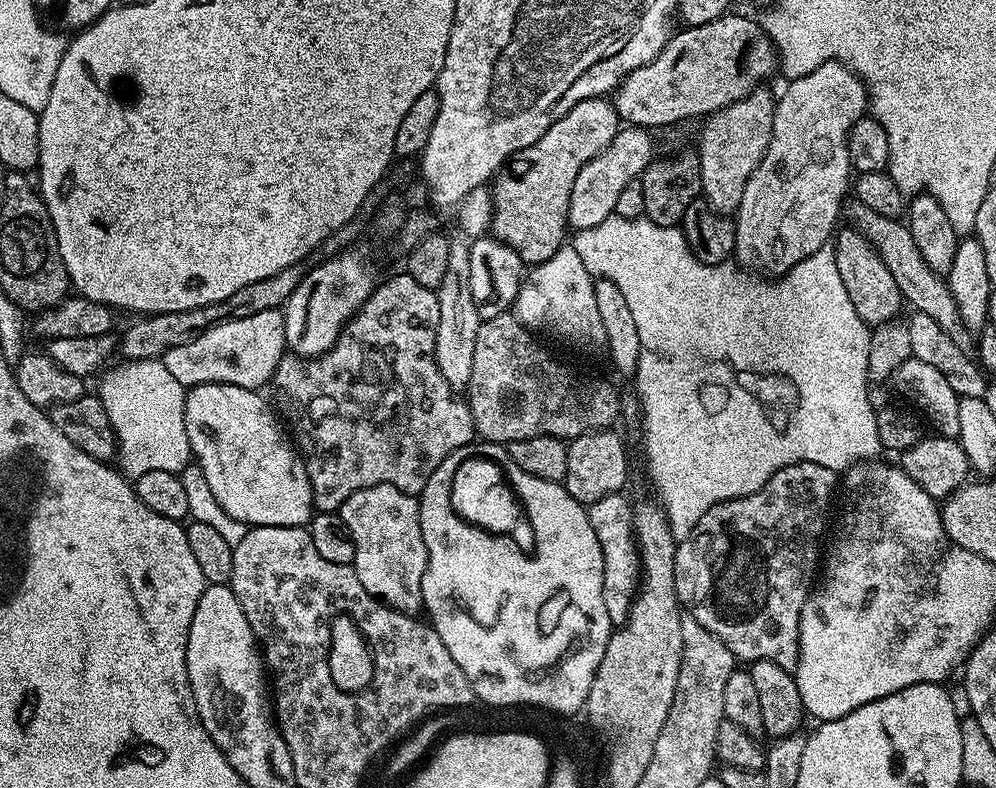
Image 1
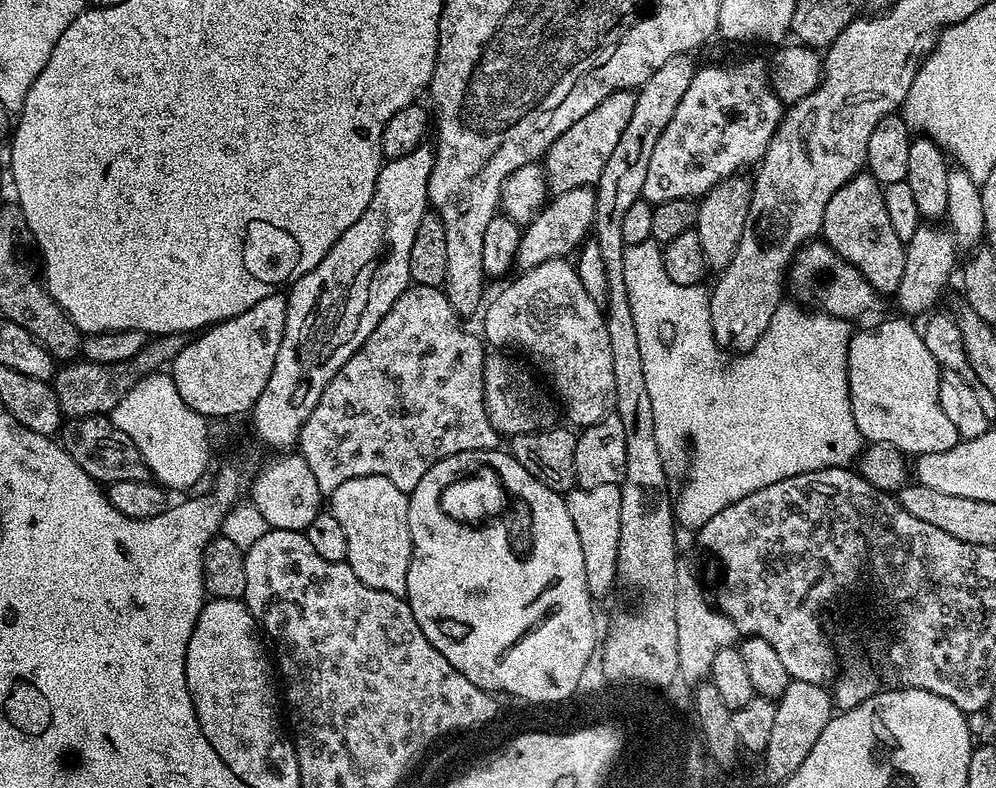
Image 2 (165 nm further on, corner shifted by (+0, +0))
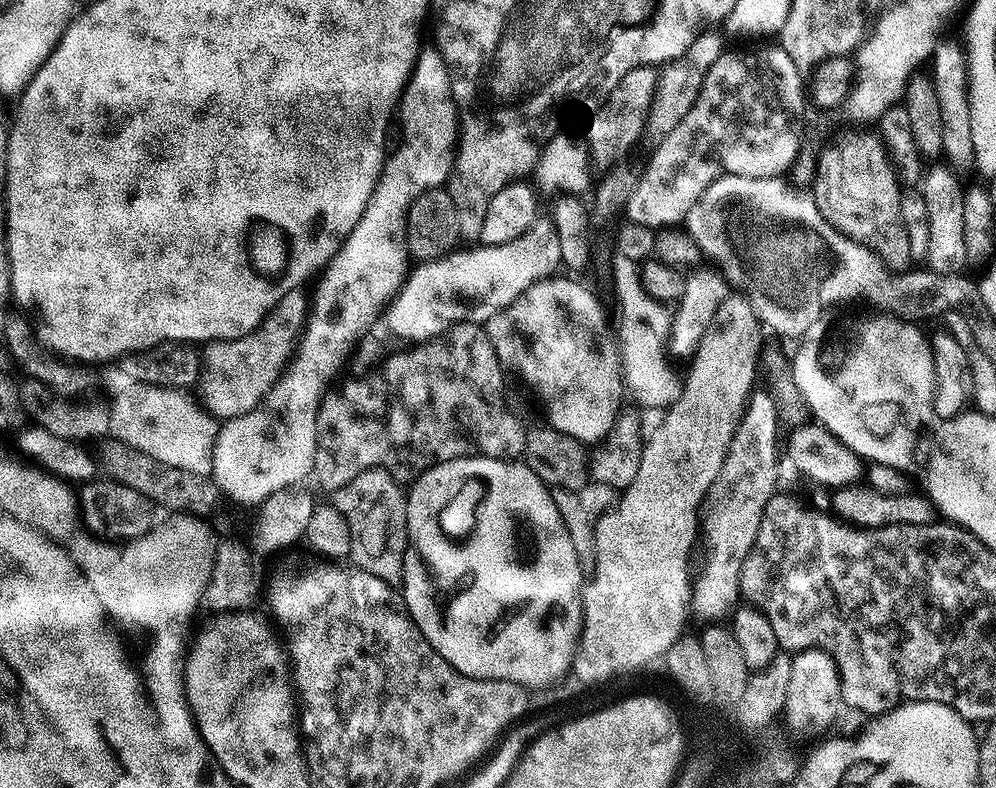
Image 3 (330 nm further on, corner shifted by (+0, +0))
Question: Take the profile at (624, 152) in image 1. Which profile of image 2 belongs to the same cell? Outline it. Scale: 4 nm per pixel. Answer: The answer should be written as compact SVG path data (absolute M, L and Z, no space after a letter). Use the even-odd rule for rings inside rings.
M591 187L567 188L552 199L556 200L549 204L547 201L523 229L516 255L516 264L521 269L533 268L547 260L559 260L567 257L567 252L575 253L593 231L596 194Z

